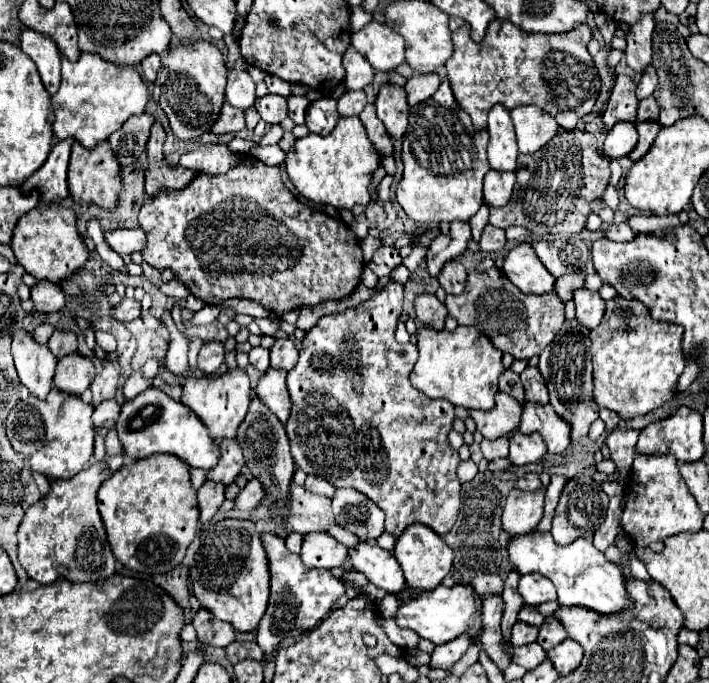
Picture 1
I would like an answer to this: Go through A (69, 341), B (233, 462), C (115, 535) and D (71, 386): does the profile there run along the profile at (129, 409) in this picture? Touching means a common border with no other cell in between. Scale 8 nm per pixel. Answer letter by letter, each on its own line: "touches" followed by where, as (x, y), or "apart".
A: apart
B: touches (216, 459)
C: touches (166, 454)
D: apart

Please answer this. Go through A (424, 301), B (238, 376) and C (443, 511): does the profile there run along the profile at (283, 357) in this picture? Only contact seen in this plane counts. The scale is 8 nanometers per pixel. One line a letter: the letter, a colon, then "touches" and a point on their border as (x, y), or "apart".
A: apart
B: apart
C: touches (296, 363)

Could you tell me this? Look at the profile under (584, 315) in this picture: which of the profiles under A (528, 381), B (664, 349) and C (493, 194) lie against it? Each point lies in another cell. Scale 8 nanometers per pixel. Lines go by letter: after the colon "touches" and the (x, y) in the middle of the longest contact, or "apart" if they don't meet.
A: apart
B: touches (601, 320)
C: apart

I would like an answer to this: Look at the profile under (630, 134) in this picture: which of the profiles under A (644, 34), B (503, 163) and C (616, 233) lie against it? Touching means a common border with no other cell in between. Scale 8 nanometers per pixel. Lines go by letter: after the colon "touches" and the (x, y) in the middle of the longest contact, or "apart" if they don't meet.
A: apart
B: apart
C: apart

